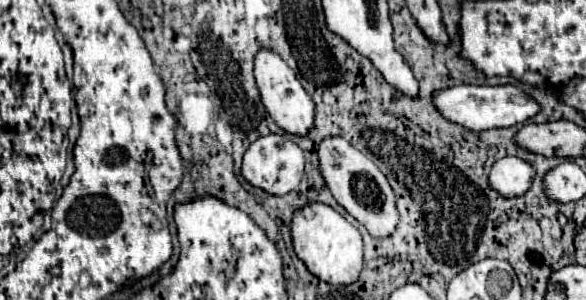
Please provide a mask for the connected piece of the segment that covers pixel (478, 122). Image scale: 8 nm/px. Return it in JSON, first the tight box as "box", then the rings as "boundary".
{"box":[432,86,538,132],"boundary":[[[452,86],[446,90],[438,90],[432,94],[432,102],[448,122],[456,122],[458,126],[464,126],[466,130],[480,132],[490,128],[508,128],[522,124],[524,120],[532,118],[538,112],[538,104],[524,94],[522,90],[514,86]]]}

